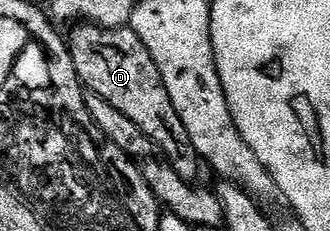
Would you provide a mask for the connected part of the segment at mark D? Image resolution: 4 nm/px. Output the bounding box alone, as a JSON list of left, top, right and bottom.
[68,22,200,180]

